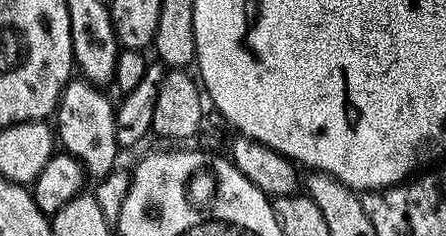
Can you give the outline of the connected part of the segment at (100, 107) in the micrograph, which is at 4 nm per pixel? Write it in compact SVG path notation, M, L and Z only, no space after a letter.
M74 78L63 90L56 109L57 143L70 156L74 156L80 161L87 177L98 182L116 168L119 163L117 162L118 154L120 154L116 138L116 122L114 121L116 104L114 100L110 101L105 96L106 94L95 84L89 84L88 81L81 78Z

